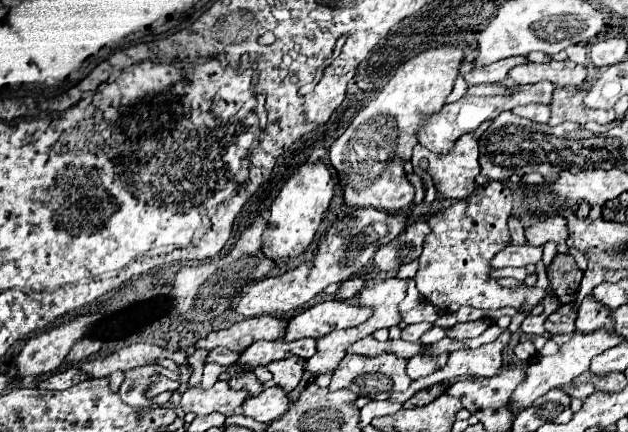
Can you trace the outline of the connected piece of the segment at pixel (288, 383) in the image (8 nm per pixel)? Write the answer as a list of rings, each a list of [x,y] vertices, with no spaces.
[[[289,357],[289,359],[281,359],[281,361],[273,361],[267,365],[267,369],[273,373],[273,381],[285,389],[285,393],[293,391],[301,377],[303,377],[303,357]]]

